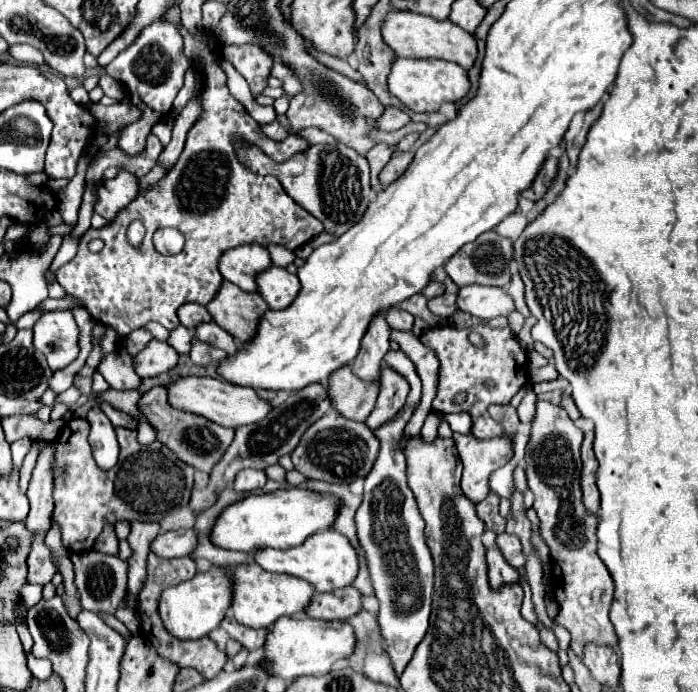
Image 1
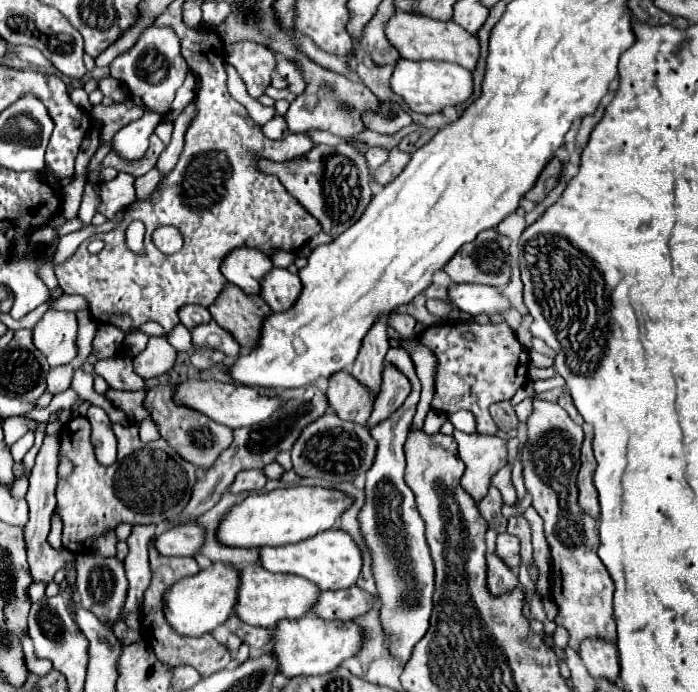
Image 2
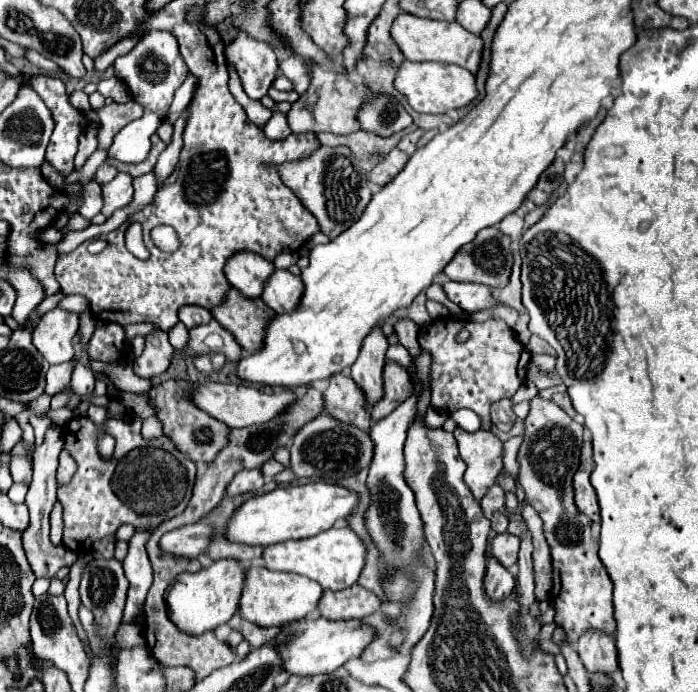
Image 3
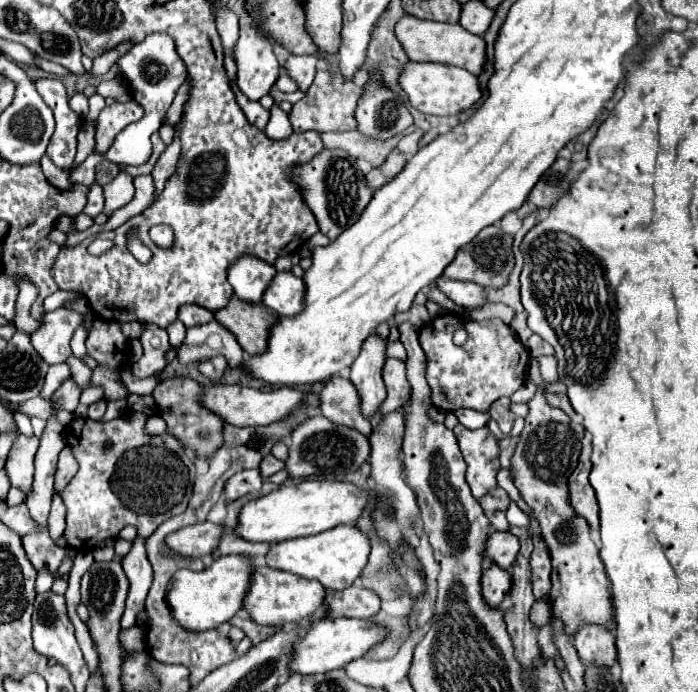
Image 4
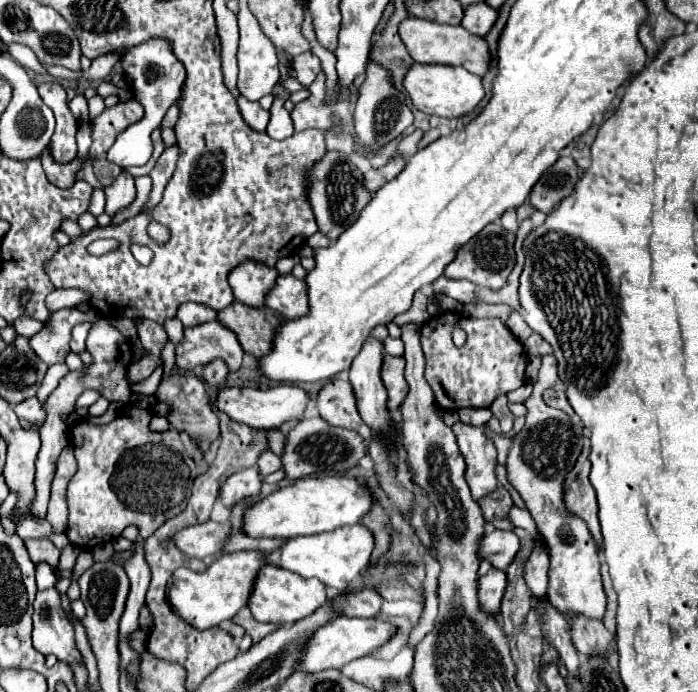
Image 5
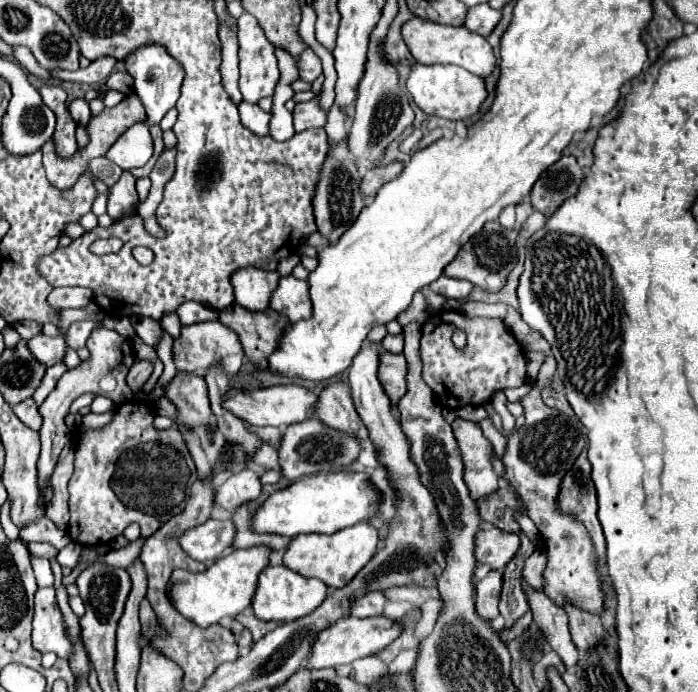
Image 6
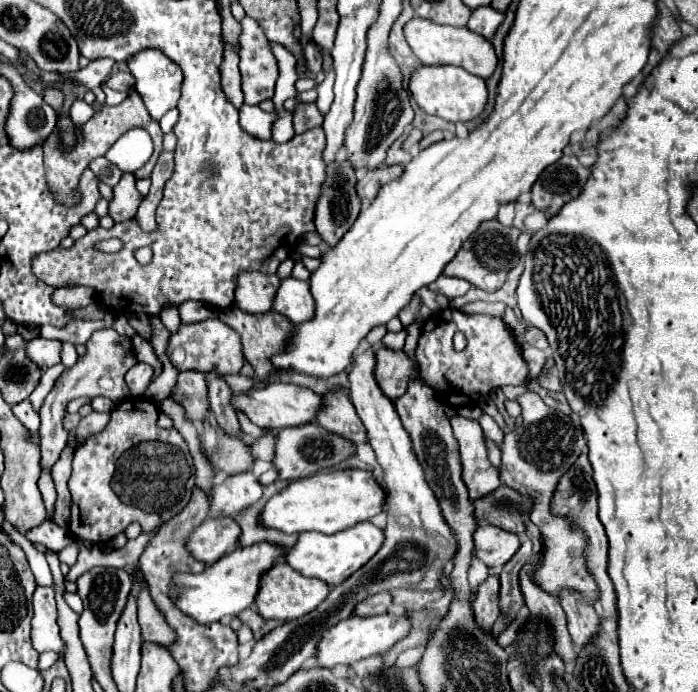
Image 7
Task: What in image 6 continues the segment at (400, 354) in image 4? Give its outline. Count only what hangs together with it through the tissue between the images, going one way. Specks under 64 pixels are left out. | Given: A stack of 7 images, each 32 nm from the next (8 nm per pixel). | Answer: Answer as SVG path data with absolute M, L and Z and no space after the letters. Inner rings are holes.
M402 334L400 336L386 336L384 340L382 340L382 348L386 350L386 352L392 352L392 354L402 354L402 350L404 350L404 342L402 342Z

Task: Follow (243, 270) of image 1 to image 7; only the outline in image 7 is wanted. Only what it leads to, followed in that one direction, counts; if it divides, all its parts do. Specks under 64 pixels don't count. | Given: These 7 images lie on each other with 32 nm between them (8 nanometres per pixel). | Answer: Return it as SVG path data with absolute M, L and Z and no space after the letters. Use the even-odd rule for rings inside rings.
M242 272L240 278L236 278L236 306L250 314L262 314L272 308L272 298L280 286L280 278L276 274L264 276L262 272Z

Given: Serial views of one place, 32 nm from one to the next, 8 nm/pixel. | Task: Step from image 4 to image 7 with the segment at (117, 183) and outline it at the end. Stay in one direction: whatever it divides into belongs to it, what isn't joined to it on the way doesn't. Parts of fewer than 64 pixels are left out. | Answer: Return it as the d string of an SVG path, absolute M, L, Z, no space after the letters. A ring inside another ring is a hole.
M122 174L120 182L112 188L112 200L108 206L108 214L114 222L124 222L128 218L136 216L136 208L142 202L142 196L138 194L134 186L136 178L132 174Z

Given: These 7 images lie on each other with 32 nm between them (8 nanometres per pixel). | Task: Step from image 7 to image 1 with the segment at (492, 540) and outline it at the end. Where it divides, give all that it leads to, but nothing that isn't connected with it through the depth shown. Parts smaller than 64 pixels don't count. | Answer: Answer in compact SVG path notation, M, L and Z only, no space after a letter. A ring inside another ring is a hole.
M500 534L496 538L496 544L500 546L504 558L514 566L514 568L524 568L526 566L526 556L522 552L522 544L520 544L520 538L514 536L514 534Z

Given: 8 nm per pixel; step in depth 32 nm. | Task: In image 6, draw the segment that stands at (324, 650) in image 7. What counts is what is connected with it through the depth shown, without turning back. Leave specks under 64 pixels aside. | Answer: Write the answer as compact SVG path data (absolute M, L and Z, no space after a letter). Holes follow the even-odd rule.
M372 616L372 618L344 618L336 620L336 624L330 624L328 628L320 630L316 640L312 642L310 656L308 656L308 670L322 670L322 668L336 668L342 664L350 664L352 660L372 656L378 650L386 648L392 640L396 640L402 634L402 626L384 618L384 616Z

